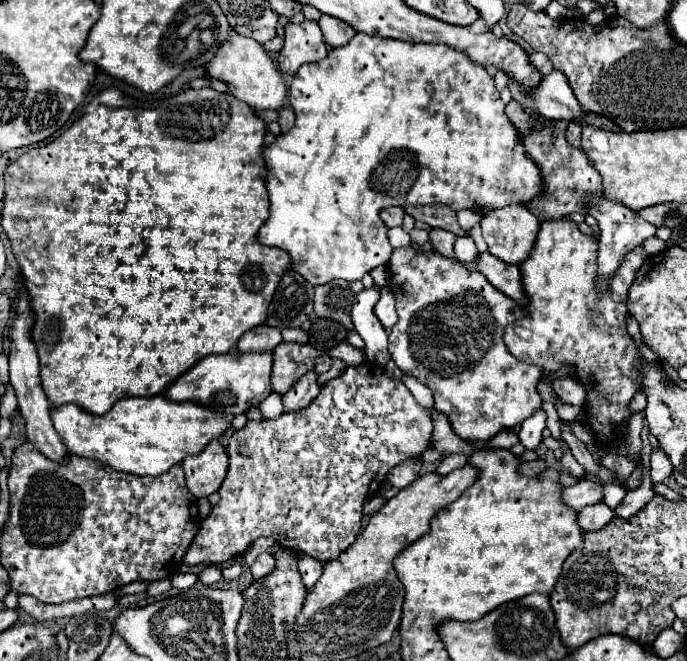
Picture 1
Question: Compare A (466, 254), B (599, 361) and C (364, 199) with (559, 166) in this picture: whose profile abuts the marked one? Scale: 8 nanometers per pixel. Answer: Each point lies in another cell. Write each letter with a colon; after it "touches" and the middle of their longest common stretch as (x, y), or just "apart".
A: apart
B: touches (553, 218)
C: touches (536, 166)

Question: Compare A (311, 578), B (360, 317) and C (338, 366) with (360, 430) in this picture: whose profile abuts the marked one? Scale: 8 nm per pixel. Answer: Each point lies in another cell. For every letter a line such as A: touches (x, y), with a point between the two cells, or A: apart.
A: touches (312, 557)
B: touches (375, 364)
C: touches (335, 376)

